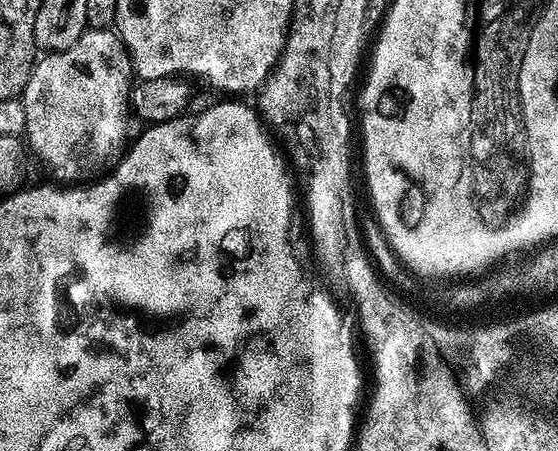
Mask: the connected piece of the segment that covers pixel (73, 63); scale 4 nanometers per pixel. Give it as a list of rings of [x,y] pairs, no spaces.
[[[88,28],[82,33],[81,42],[72,44],[72,48],[48,52],[42,57],[35,61],[34,72],[20,95],[24,112],[28,116],[24,138],[29,149],[35,155],[38,153],[39,160],[47,162],[54,169],[54,174],[58,177],[55,179],[59,183],[82,184],[93,179],[94,170],[100,169],[105,162],[107,167],[117,166],[119,155],[127,149],[128,139],[131,137],[130,122],[126,119],[128,95],[132,90],[130,53],[121,41],[116,40],[113,29]]]

